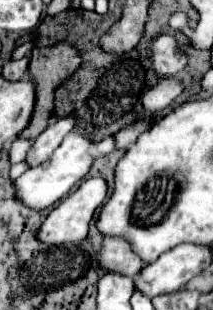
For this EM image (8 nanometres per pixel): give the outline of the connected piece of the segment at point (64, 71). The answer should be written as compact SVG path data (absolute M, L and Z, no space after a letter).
M55 43L53 47L35 47L31 51L29 71L37 85L37 105L29 127L23 131L23 137L37 137L45 131L53 115L53 95L55 89L77 71L81 65L81 55L69 43Z

